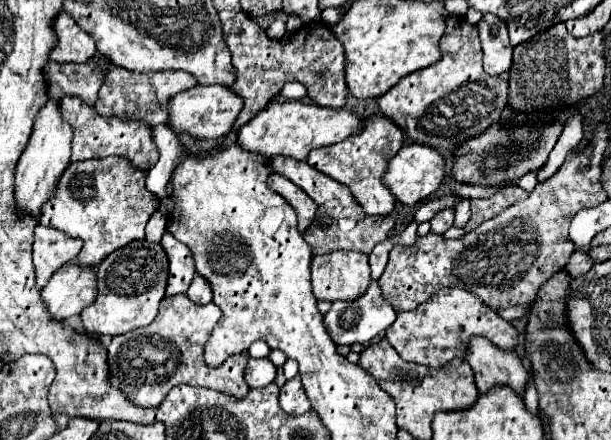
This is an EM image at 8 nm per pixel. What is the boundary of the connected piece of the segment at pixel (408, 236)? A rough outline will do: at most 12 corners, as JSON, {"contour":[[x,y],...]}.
{"contour":[[412,221],[396,237],[400,245],[411,246],[417,237],[418,224]]}

